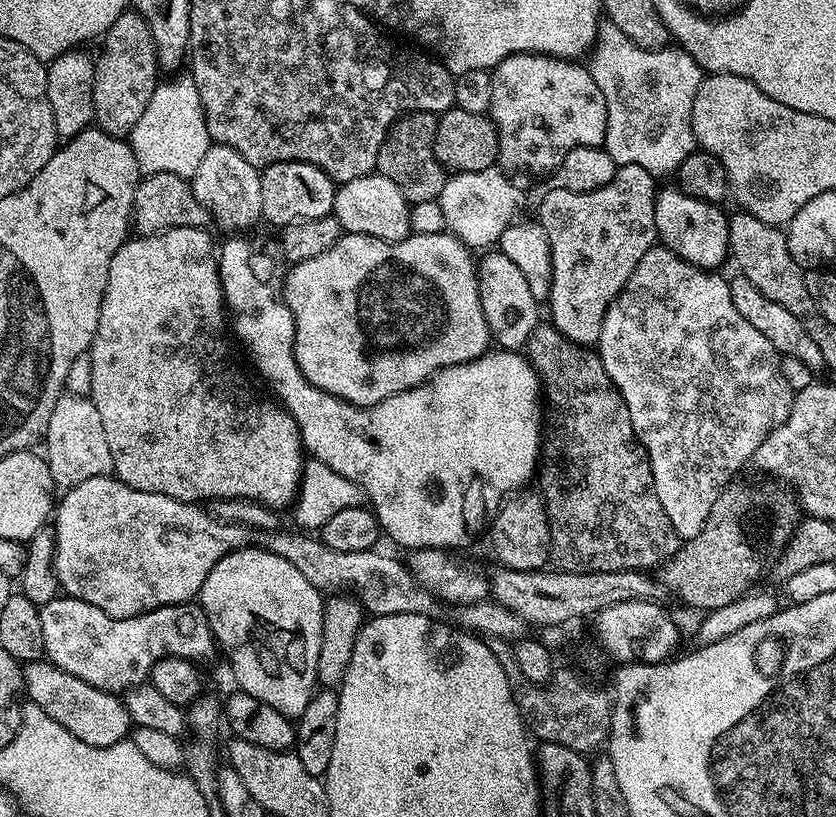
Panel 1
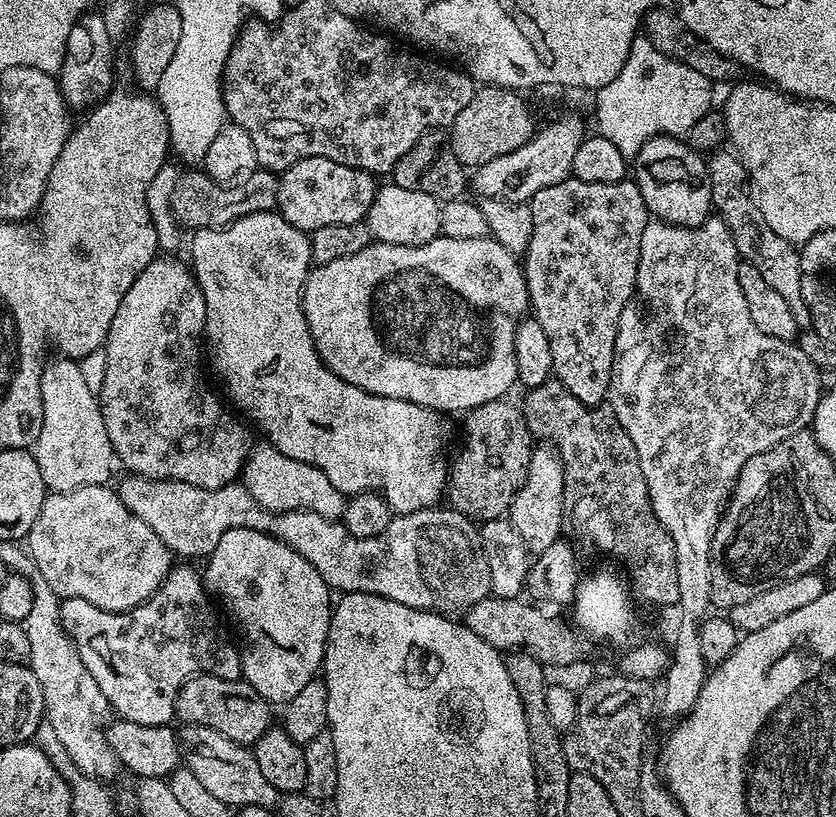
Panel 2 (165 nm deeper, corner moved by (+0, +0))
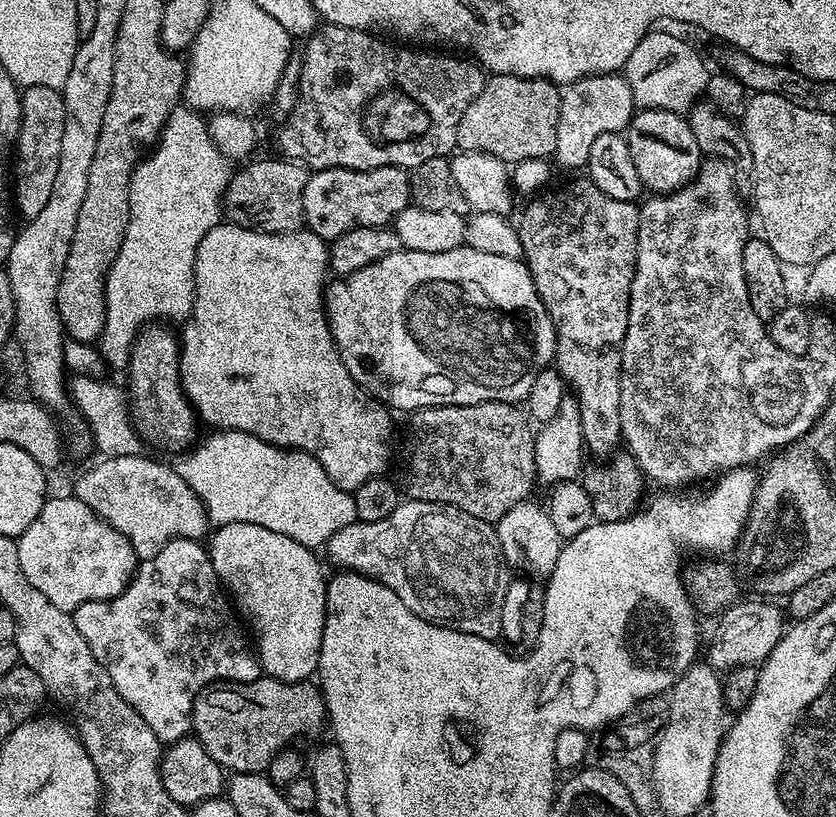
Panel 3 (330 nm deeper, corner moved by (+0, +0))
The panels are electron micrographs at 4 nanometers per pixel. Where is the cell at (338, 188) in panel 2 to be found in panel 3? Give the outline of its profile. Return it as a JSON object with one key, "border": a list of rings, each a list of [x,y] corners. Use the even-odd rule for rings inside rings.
{"border":[[[321,168],[313,171],[306,182],[306,190],[302,194],[302,210],[307,231],[322,237],[325,242],[337,240],[346,230],[354,230],[362,226],[383,228],[393,223],[394,217],[403,208],[409,207],[412,191],[408,185],[409,173],[403,168],[371,168],[363,172],[353,168]]]}

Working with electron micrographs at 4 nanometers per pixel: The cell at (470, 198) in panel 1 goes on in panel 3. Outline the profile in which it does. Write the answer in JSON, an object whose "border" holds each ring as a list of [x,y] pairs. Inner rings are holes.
{"border":[[[623,75],[584,76],[572,84],[563,85],[554,160],[564,168],[583,169],[590,158],[590,146],[594,146],[594,141],[602,138],[602,134],[623,133],[632,123],[633,115],[630,86],[624,81]]]}

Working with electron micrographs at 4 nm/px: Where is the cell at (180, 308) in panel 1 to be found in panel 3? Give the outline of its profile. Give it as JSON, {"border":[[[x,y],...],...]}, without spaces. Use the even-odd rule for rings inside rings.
{"border":[[[149,323],[136,335],[126,369],[126,392],[130,397],[132,427],[141,441],[145,445],[153,444],[156,448],[180,454],[197,443],[198,417],[180,381],[180,341],[177,333],[160,324],[163,323]]]}

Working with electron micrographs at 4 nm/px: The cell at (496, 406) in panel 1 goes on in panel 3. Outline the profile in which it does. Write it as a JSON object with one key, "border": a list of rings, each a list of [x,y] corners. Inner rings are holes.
{"border":[[[221,222],[208,231],[206,236],[202,238],[202,242],[198,242],[198,254],[196,255],[196,297],[192,303],[192,313],[189,314],[188,319],[183,321],[182,328],[184,328],[184,336],[179,337],[180,341],[180,381],[184,387],[184,393],[188,395],[188,401],[192,403],[193,408],[196,409],[197,417],[201,421],[204,420],[209,424],[209,429],[212,430],[227,430],[230,432],[248,432],[252,436],[256,436],[259,440],[265,440],[267,444],[276,444],[280,448],[290,448],[297,452],[305,452],[313,456],[321,466],[326,470],[326,474],[330,474],[337,486],[347,492],[355,492],[358,486],[362,486],[362,482],[366,482],[375,476],[385,475],[389,470],[388,459],[391,458],[392,452],[388,449],[388,431],[392,428],[393,413],[389,411],[385,405],[381,404],[375,396],[369,396],[366,389],[360,387],[358,382],[354,382],[354,378],[350,374],[350,370],[346,370],[346,366],[340,357],[340,349],[337,348],[331,330],[328,329],[328,313],[324,311],[324,293],[326,291],[326,279],[324,280],[324,272],[329,271],[328,267],[328,249],[329,245],[320,236],[307,230],[297,230],[294,232],[261,232],[259,228],[249,228],[242,224],[233,224],[231,222]]]}

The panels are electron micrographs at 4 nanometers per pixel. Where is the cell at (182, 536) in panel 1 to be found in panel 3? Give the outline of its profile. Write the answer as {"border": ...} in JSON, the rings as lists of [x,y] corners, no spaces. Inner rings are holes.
{"border":[[[74,494],[45,499],[38,518],[26,526],[16,545],[22,574],[30,586],[42,590],[54,606],[69,614],[87,600],[113,600],[138,567],[138,557],[128,539]]]}

